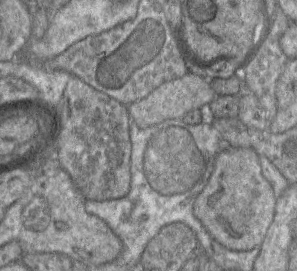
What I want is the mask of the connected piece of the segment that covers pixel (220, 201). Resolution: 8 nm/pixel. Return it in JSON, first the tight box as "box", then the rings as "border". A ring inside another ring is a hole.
{"box":[193,147,276,251],"border":[[[225,147],[215,159],[213,172],[197,196],[193,212],[218,243],[230,250],[248,251],[261,246],[274,218],[276,200],[271,184],[262,175],[259,155],[251,148]]]}

